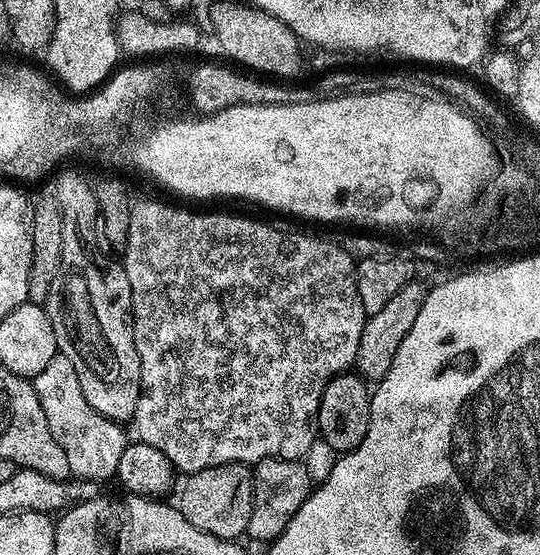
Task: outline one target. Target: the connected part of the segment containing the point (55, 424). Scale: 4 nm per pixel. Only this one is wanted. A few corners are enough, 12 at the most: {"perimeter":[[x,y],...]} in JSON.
{"perimeter":[[58,352],[31,381],[70,475],[99,483],[119,468],[122,423],[87,404]]}

